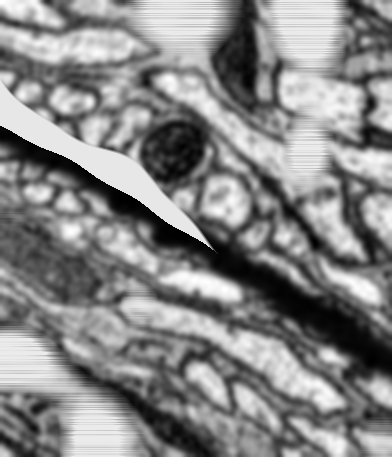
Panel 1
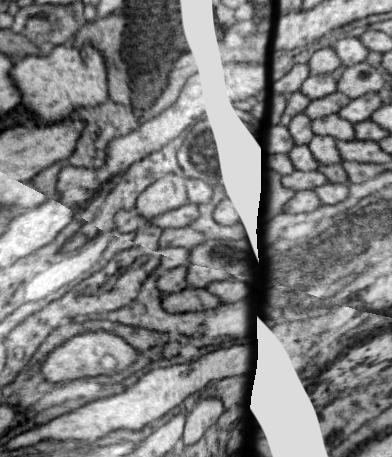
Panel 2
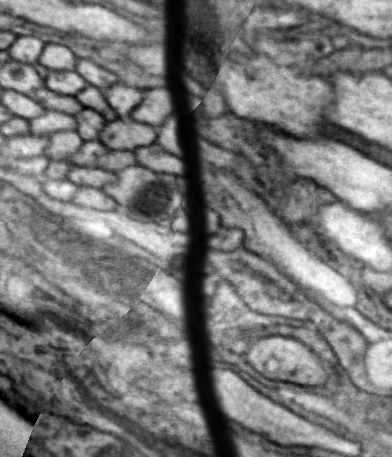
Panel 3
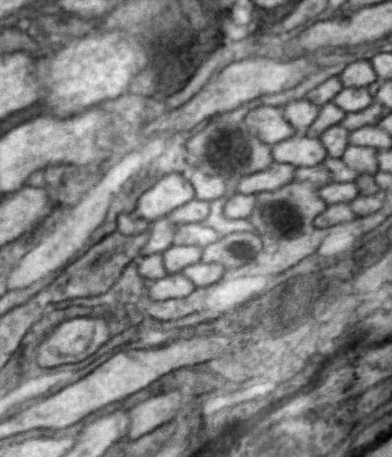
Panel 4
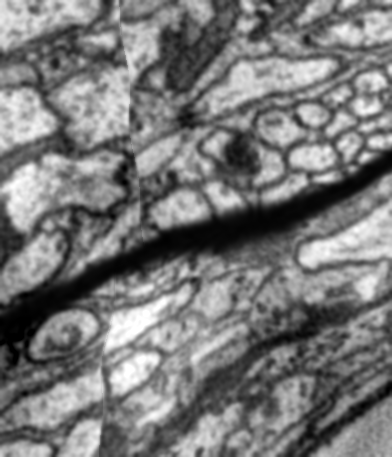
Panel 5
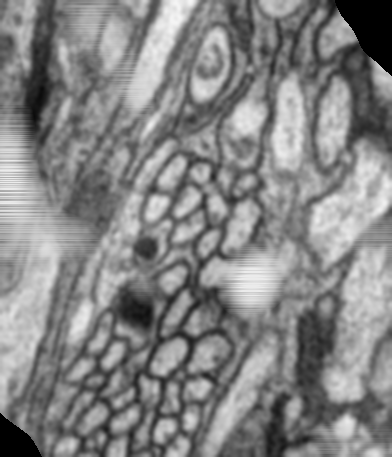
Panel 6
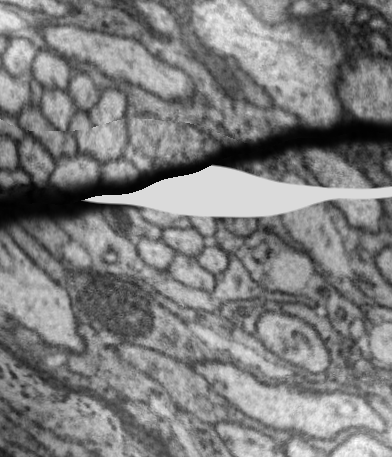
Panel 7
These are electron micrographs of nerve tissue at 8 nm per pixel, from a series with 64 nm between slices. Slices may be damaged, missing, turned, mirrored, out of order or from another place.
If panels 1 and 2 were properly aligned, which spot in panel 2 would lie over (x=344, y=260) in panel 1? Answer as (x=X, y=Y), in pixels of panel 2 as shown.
(x=69, y=255)

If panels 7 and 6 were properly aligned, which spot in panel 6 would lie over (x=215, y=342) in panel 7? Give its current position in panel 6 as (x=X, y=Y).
(x=151, y=120)

